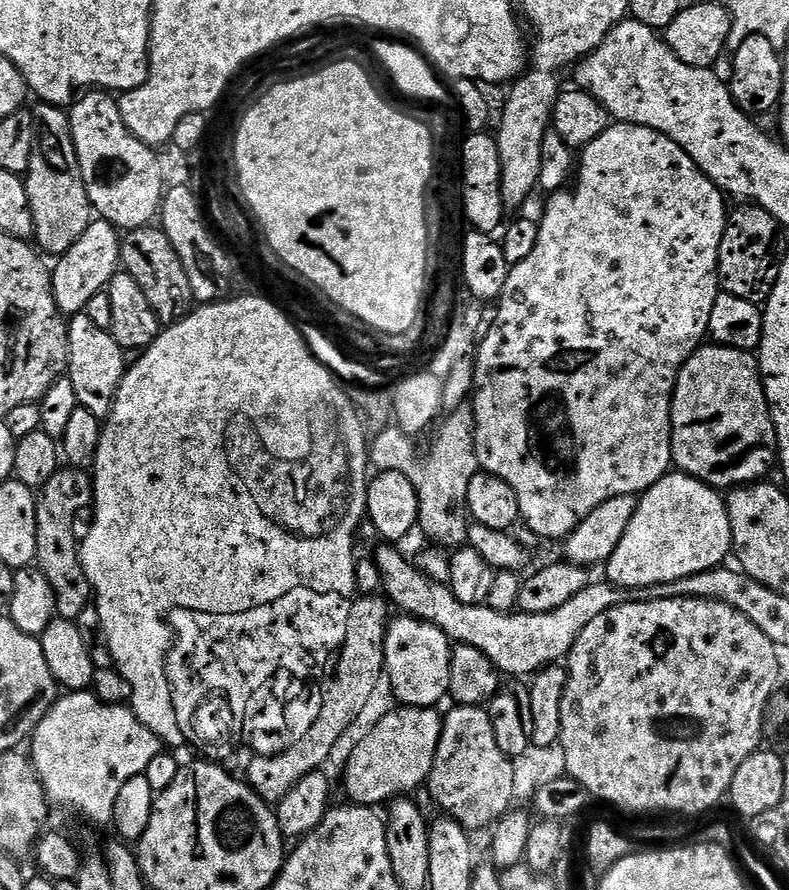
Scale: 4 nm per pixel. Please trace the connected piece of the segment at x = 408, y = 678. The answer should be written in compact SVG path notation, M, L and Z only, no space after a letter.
M400 614L389 623L384 643L386 680L393 687L397 701L409 708L431 708L448 696L450 686L450 658L453 645L438 626Z

